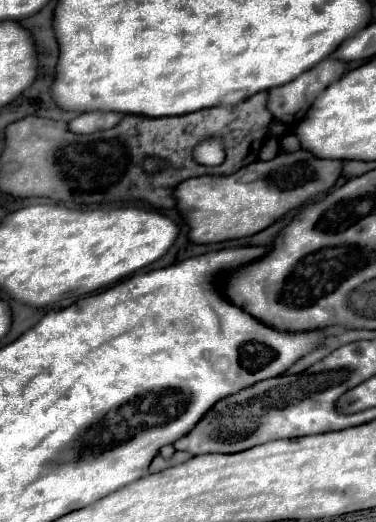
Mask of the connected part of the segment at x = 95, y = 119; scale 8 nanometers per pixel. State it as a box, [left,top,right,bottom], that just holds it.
[69,111,121,133]

